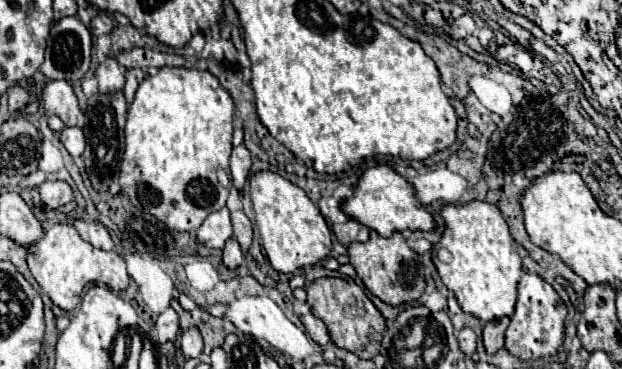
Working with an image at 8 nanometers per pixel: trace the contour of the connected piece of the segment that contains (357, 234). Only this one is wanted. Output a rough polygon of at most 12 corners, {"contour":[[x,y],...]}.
{"contour":[[354,219],[332,225],[344,247],[354,241],[366,243],[368,227]]}

